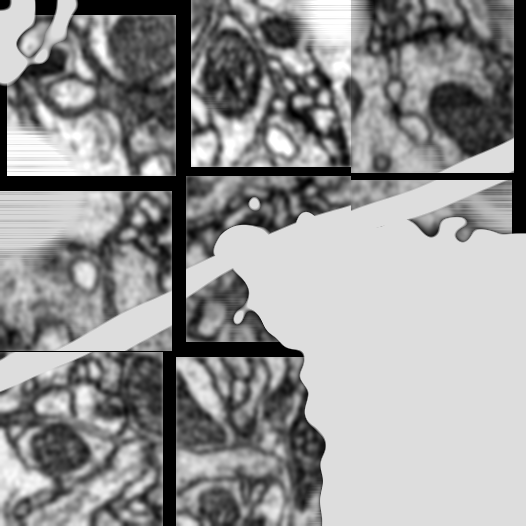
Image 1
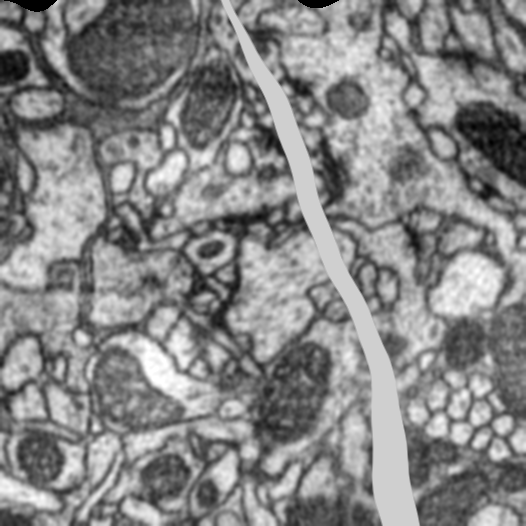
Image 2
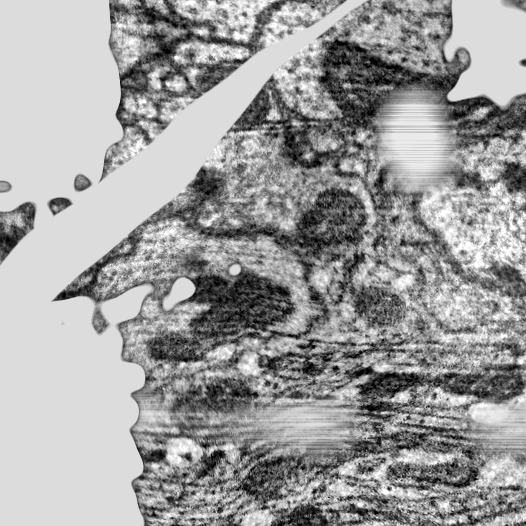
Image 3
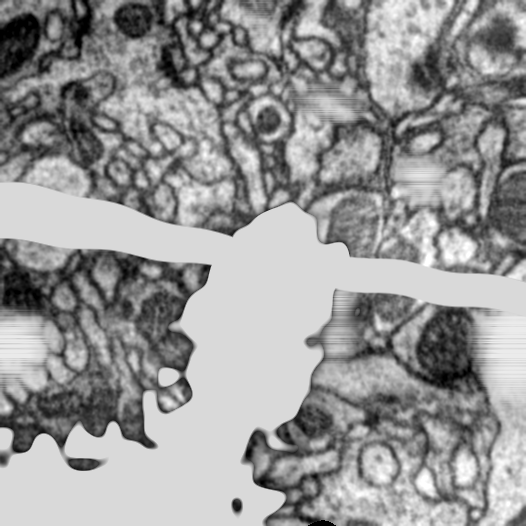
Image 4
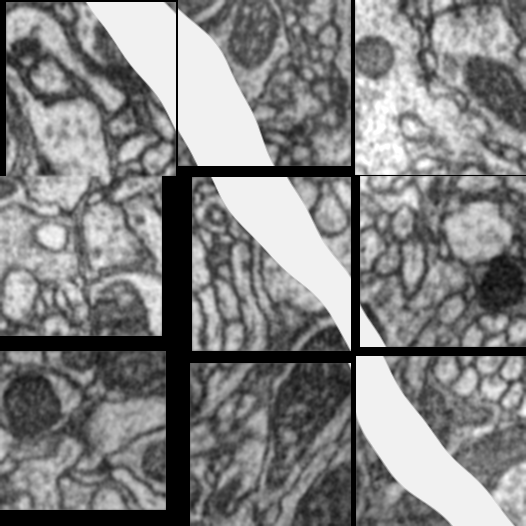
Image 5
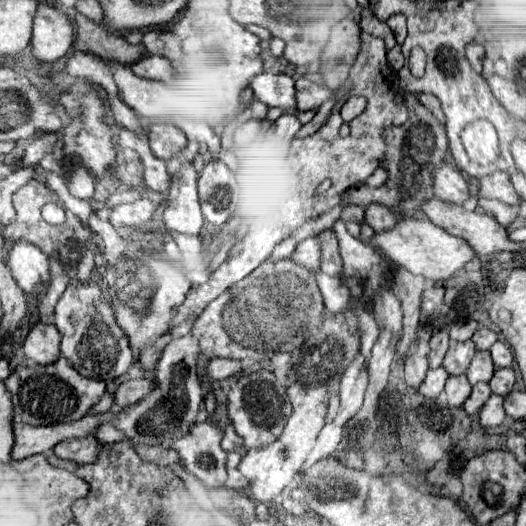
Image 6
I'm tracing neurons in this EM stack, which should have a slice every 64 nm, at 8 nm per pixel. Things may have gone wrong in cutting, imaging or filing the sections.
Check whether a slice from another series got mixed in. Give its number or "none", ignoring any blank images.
3

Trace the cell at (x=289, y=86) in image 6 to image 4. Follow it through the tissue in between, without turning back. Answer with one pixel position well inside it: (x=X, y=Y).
(x=207, y=40)

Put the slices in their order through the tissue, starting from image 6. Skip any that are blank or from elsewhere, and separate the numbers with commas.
6, 4, 5, 1, 2

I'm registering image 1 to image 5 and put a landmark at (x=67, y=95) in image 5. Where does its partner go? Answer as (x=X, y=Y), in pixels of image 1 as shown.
(x=86, y=105)

